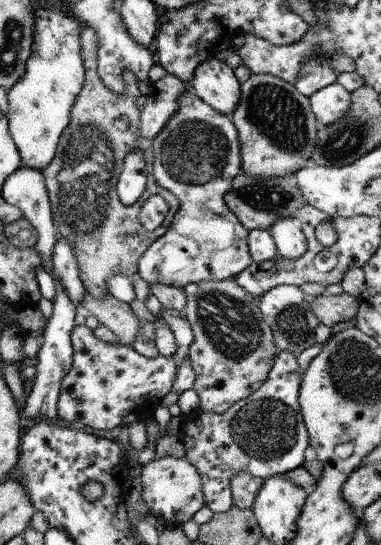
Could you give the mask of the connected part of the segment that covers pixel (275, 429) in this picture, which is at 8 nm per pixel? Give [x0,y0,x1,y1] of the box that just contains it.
[178,352,310,514]

